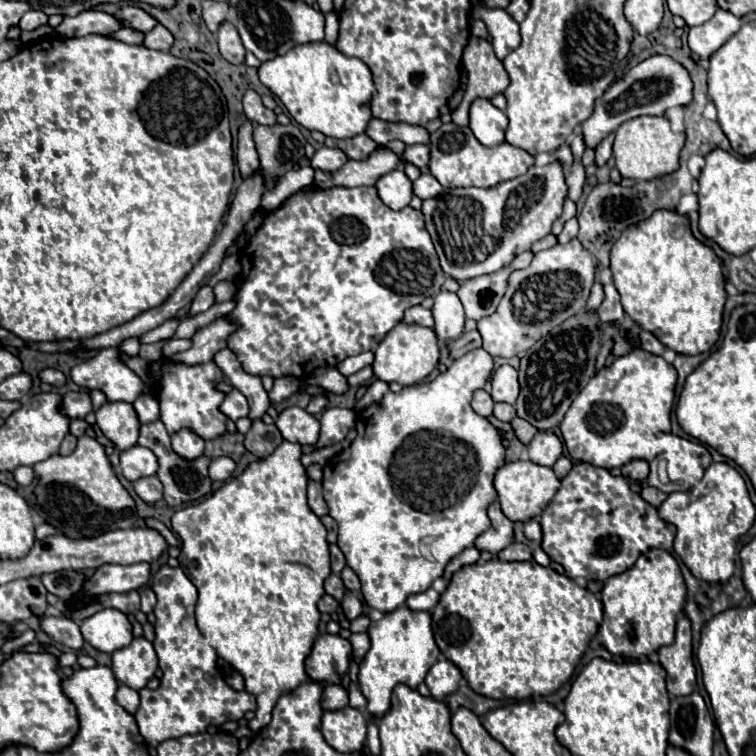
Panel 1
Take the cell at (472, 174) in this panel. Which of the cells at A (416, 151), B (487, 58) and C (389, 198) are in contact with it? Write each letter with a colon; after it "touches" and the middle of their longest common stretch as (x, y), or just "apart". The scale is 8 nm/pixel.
A: touches (428, 155)
B: touches (459, 126)
C: apart

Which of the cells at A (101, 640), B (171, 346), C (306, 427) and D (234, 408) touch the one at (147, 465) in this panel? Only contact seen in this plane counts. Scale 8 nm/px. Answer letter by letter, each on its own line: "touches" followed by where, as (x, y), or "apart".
A: apart
B: apart
C: apart
D: apart

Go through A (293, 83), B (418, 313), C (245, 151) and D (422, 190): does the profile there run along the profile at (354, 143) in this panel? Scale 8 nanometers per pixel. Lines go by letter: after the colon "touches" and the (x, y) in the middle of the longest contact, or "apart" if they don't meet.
A: touches (345, 138)
B: apart
C: apart
D: apart

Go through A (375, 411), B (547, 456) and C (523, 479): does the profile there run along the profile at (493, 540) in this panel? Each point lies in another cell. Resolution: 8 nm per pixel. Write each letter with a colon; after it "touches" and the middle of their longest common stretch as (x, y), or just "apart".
A: touches (488, 519)
B: apart
C: touches (503, 511)

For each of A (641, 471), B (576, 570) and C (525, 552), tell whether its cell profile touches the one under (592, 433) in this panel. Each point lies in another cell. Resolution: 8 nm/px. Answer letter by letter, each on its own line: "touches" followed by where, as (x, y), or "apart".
A: touches (633, 459)
B: touches (594, 464)
C: apart

